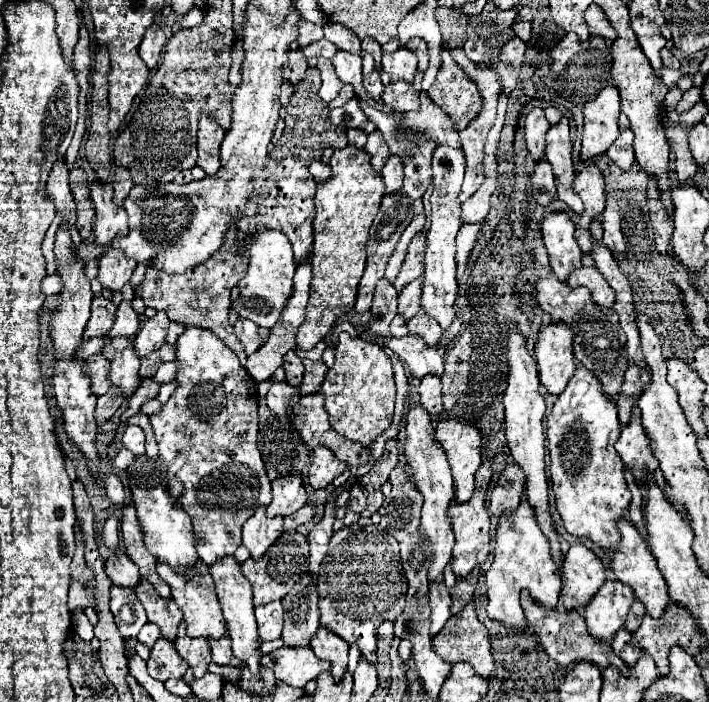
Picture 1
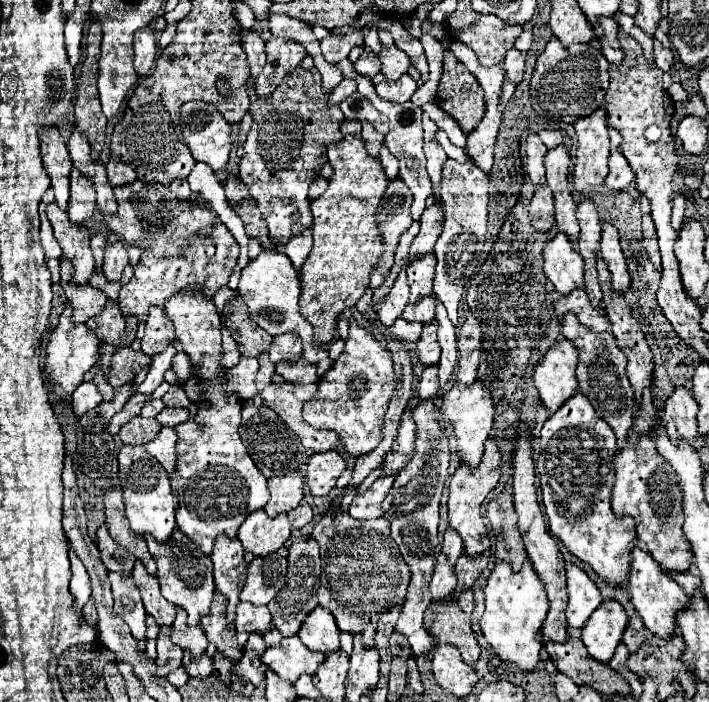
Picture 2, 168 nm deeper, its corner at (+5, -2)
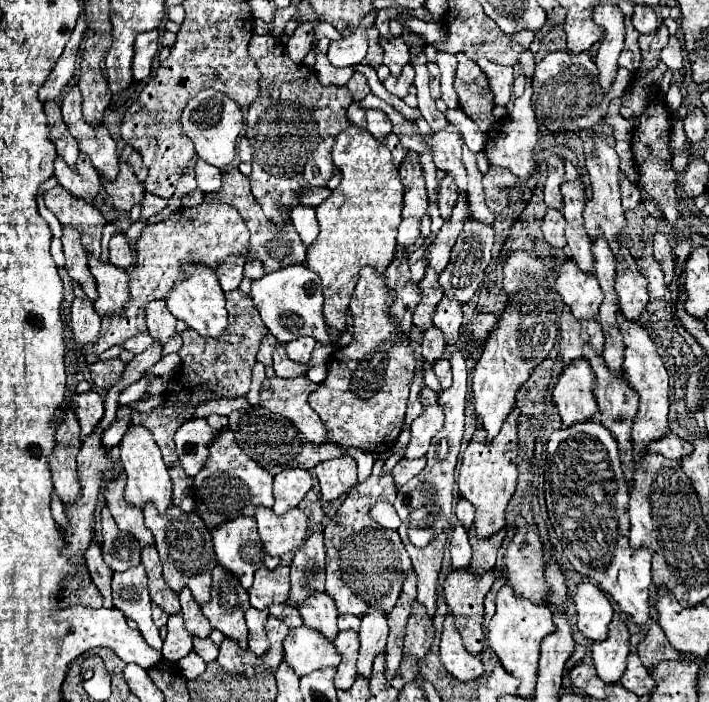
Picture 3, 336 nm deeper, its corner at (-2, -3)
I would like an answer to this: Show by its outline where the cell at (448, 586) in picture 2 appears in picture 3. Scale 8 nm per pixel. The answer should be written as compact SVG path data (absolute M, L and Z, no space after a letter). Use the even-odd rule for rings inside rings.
M459 522L455 524L455 532L453 532L453 538L451 538L449 550L451 550L451 568L453 570L461 570L461 568L469 566L471 546L469 546L469 540L467 540L467 530Z

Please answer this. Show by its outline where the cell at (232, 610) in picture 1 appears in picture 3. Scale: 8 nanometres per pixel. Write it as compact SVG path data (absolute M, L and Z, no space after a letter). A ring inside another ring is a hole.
M235 518L221 524L213 534L215 554L221 566L235 574L243 588L253 584L253 574L261 568L265 552L253 518Z

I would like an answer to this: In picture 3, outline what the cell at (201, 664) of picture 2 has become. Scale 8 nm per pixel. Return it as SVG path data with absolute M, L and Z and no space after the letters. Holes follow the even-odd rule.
M193 638L193 652L205 660L205 664L215 662L219 656L219 648L209 638Z

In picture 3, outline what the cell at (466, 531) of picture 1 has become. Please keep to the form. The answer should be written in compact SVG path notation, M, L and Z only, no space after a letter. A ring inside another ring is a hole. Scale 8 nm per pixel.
M513 408L513 412L507 416L505 424L501 426L499 434L487 442L485 430L477 430L471 438L469 446L463 452L463 464L459 470L459 494L475 508L475 532L479 538L491 538L499 530L505 528L505 508L515 492L517 482L517 418L519 408Z

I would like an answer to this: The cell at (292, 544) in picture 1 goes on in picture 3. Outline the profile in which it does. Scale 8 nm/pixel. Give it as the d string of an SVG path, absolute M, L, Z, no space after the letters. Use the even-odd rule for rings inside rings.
M279 564L275 570L261 566L255 572L255 582L249 588L249 602L253 608L263 610L271 604L283 604L289 592L289 566Z

